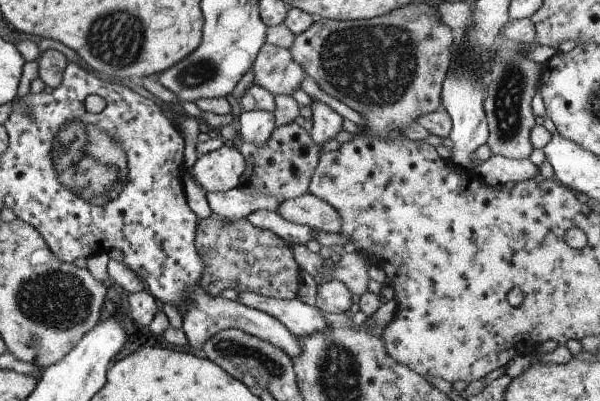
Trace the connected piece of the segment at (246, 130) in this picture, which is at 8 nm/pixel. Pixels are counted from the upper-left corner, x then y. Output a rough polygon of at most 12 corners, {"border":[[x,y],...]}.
{"border":[[241,111],[236,134],[262,147],[275,128],[267,111]]}

